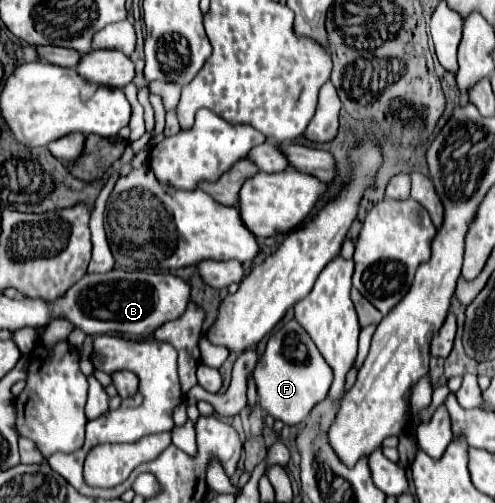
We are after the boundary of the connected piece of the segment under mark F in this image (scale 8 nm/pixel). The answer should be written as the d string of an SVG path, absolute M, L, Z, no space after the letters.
M291 319L281 329L271 333L267 347L253 371L253 379L257 383L259 405L273 419L283 421L285 425L299 425L309 417L313 405L327 397L333 383L333 369L321 357L309 333L305 333L305 329Z

